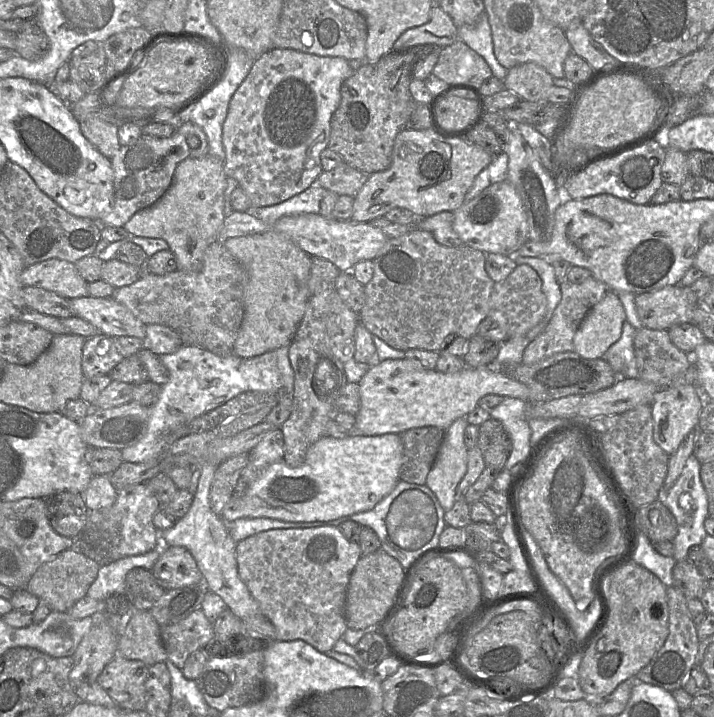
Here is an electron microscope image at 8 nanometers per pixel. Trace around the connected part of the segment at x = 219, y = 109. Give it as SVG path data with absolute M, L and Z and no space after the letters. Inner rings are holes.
M231 49L228 60L221 64L217 79L209 92L198 102L190 115L190 121L200 126L207 136L209 145L209 154L212 154L220 160L225 160L225 152L222 144L222 126L227 116L230 100L248 75L255 58L241 49Z

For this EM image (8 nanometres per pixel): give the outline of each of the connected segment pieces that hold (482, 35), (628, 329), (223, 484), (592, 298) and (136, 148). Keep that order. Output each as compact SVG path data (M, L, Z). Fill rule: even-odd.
M485 10L475 24L458 27L457 33L458 40L484 58L491 68L492 75L504 81L508 69L499 63L494 54L491 27Z
M627 320L623 323L622 334L604 353L606 360L619 377L638 378L637 362L634 352L635 329Z
M249 453L232 456L218 465L211 488L212 510L221 516L234 495L238 480L248 463Z
M593 275L580 284L574 284L569 281L560 283L560 289L562 294L560 303L543 331L526 347L522 357L522 364L530 365L556 353L574 351L573 339L579 325L588 312L608 292L613 291L607 284L596 279Z
M176 132L169 138L142 135L135 143L121 146L110 159L114 171L113 207L99 219L101 226L123 227L139 210L157 202L168 190L179 163L189 157L186 137Z

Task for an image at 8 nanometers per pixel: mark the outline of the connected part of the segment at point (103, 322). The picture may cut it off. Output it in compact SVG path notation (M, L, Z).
M80 297L70 299L74 316L96 327L99 333L110 337L131 336L146 338L146 325L125 305L112 297Z

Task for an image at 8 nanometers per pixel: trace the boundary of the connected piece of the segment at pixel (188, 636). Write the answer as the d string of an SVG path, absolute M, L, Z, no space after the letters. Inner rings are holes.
M202 608L193 611L183 620L161 629L161 639L168 659L179 669L188 657L214 638L212 623Z

